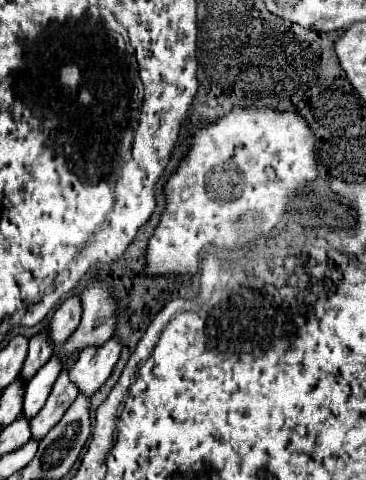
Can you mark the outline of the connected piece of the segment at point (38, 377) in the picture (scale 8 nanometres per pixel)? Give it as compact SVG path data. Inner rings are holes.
M51 358L25 386L25 396L23 396L23 410L21 416L31 420L33 416L39 414L39 410L45 406L47 396L53 388L53 382L57 380L61 372L61 362L57 358Z

